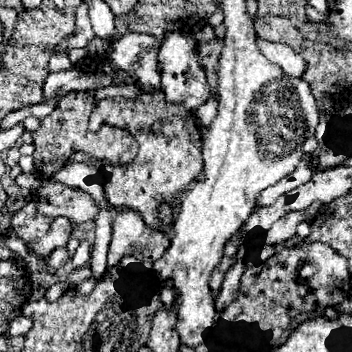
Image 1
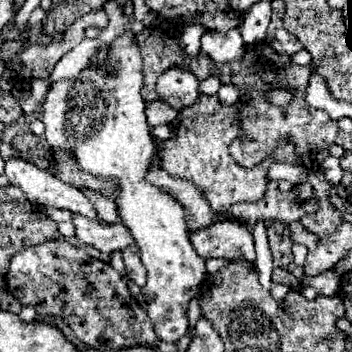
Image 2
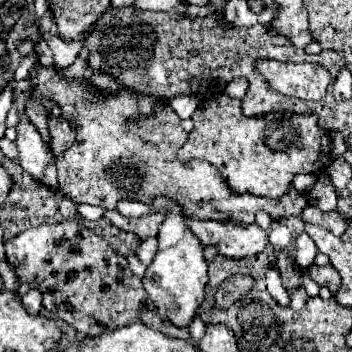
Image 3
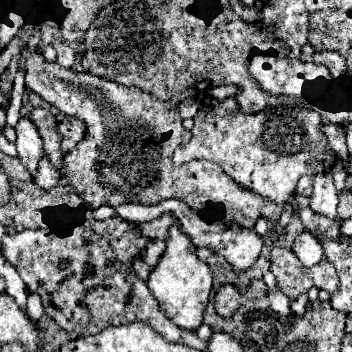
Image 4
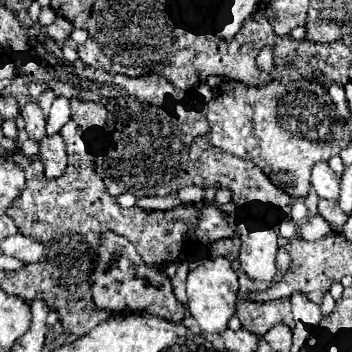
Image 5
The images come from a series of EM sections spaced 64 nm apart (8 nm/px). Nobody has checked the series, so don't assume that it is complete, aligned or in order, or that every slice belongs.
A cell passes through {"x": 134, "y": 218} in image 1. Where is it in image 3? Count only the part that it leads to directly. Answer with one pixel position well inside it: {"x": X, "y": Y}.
{"x": 235, "y": 242}

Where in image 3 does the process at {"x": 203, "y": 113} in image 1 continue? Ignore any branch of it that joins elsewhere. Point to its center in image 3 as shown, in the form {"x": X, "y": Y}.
{"x": 185, "y": 106}

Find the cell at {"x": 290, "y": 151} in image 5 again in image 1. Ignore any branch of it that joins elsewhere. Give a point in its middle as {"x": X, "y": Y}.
{"x": 166, "y": 161}

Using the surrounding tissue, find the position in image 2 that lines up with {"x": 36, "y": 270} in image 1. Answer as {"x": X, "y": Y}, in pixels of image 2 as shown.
{"x": 325, "y": 268}

